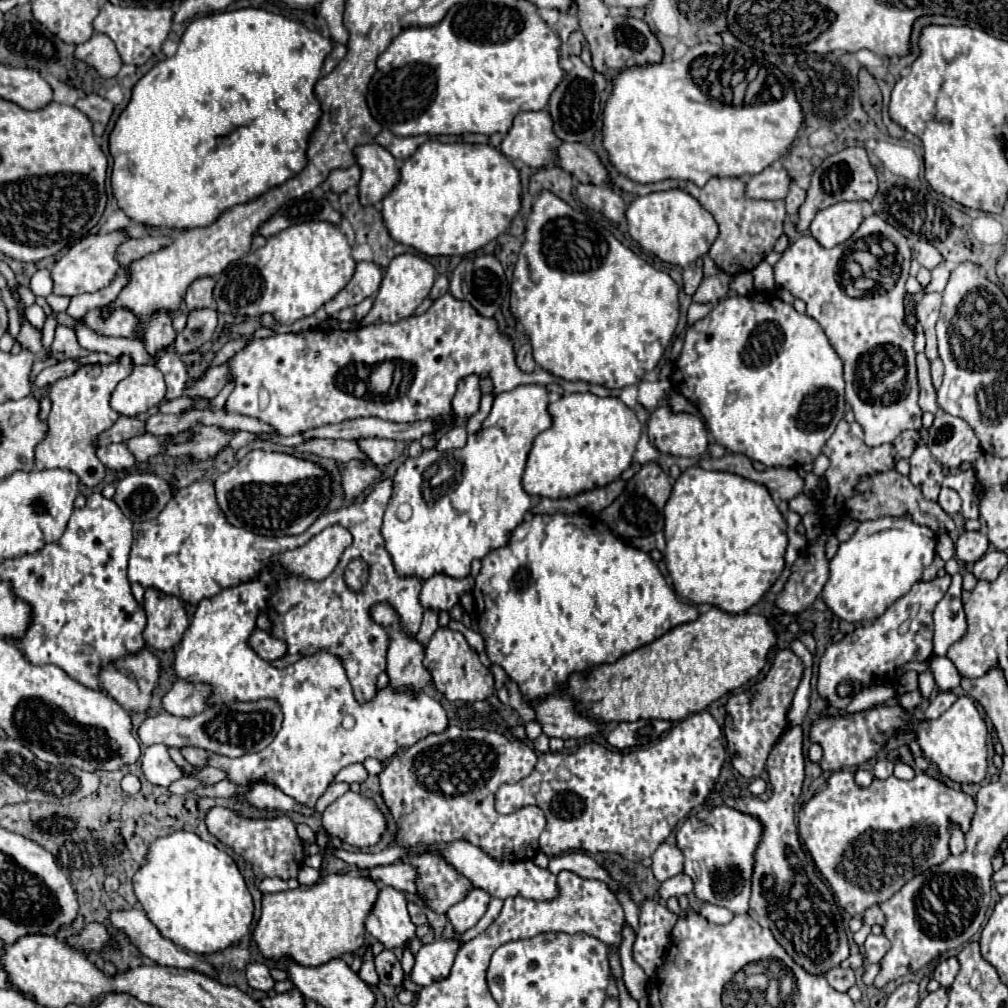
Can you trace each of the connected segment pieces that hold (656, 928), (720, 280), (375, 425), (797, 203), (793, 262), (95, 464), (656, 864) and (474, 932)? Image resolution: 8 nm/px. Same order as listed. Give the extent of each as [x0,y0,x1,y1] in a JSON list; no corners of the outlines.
[[632,900,678,976],[692,272,732,304],[304,418,432,442],[784,182,806,214],[774,216,922,446],[34,354,134,488],[652,844,684,882],[460,898,503,945]]

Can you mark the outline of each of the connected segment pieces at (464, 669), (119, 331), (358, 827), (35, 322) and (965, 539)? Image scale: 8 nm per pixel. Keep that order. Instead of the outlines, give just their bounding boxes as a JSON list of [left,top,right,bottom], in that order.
[[424,626,494,702],[82,308,138,338],[322,790,386,848],[26,304,46,328],[956,532,988,562]]

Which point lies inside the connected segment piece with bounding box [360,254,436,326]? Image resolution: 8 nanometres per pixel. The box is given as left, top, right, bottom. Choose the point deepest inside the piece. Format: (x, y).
(408, 279)

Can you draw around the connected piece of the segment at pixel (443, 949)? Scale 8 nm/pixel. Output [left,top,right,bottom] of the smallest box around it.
[410,940,458,986]

